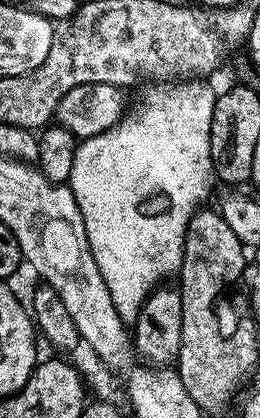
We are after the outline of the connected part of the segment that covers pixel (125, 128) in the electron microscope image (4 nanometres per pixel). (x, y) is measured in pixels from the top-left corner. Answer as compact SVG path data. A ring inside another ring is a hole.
M201 79L150 84L138 109L130 108L120 123L106 133L84 138L75 151L75 167L71 167L67 184L83 215L99 275L103 275L113 305L126 323L136 322L145 298L164 282L161 281L164 277L172 273L174 276L180 270L189 220L202 203L208 202L205 200L209 197L209 188L215 185L209 154L215 93L205 84Z

